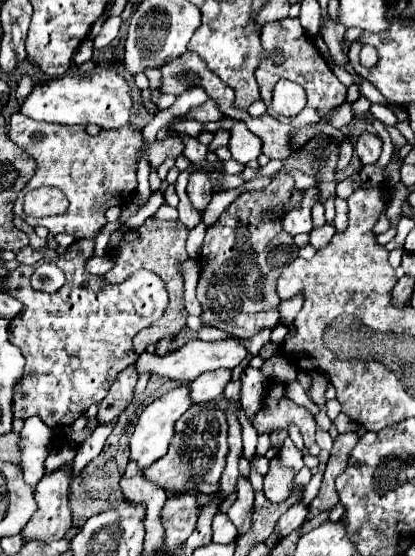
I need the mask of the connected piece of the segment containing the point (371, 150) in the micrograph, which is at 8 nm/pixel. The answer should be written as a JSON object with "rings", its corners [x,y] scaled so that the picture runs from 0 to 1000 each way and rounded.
{"rings":[[[870,236],[860,261],[855,261],[855,272],[875,293],[904,297],[918,279],[918,250],[889,236]]]}

